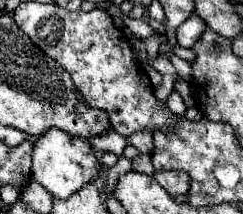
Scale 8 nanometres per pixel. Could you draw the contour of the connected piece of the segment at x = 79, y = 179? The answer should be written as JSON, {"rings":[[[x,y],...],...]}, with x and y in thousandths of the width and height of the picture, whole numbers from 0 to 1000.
{"rings":[[[206,598],[148,654],[132,710],[132,841],[173,860],[222,925],[280,925],[288,907],[313,907],[337,869],[379,860],[403,822],[412,757],[354,654],[305,645],[230,598]]]}

